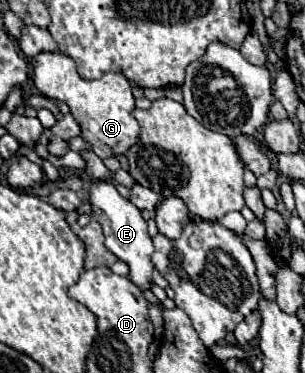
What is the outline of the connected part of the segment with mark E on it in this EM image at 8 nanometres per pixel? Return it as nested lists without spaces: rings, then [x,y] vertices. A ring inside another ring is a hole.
[[[93,182],[91,190],[89,190],[89,204],[93,206],[93,216],[97,218],[97,222],[103,226],[105,232],[105,246],[129,266],[129,278],[141,288],[141,290],[149,290],[153,284],[153,262],[151,262],[151,254],[155,252],[151,236],[147,232],[147,222],[141,218],[139,208],[135,208],[135,204],[131,204],[127,198],[123,198],[113,182]]]

